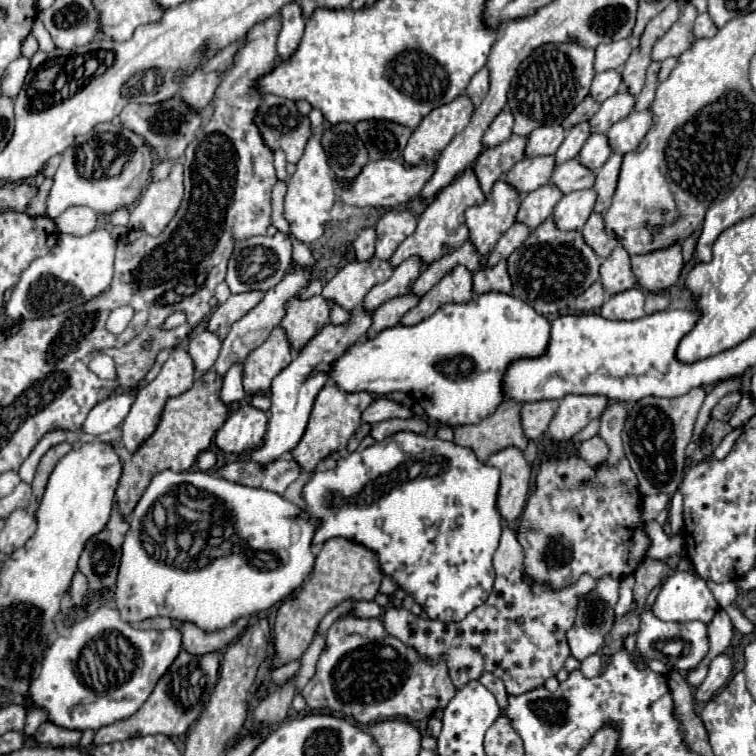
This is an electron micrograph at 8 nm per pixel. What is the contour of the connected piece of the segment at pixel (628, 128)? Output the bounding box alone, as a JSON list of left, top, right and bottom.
[607,112,651,154]

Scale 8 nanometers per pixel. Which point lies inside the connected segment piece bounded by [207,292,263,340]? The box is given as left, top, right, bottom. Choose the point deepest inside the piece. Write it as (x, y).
(237, 305)

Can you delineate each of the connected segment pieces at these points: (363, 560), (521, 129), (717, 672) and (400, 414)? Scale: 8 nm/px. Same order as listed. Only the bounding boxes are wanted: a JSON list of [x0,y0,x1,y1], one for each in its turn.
[[271,538,381,668],[507,42,595,136],[695,654,733,702],[361,396,413,424]]

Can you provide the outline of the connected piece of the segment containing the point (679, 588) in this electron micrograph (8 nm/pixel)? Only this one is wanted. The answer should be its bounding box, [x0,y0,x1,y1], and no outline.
[653,572,719,624]

